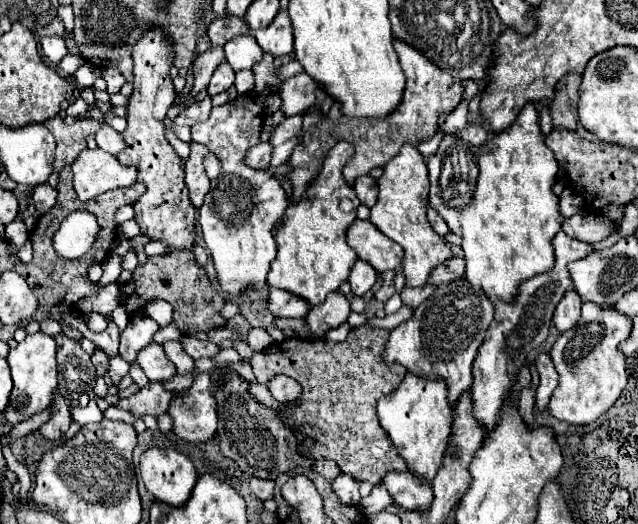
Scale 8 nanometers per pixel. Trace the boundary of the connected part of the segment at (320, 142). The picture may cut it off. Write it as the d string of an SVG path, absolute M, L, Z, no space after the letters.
M394 44L394 50L396 50L398 62L406 74L406 92L404 92L404 100L398 106L398 110L394 114L386 116L386 120L348 118L340 112L338 104L332 104L328 114L320 114L316 108L312 108L308 114L304 114L300 144L294 148L292 156L288 158L288 166L292 168L286 174L286 178L292 184L290 202L298 202L300 196L304 194L304 190L308 188L308 184L320 174L322 162L324 162L328 150L336 142L346 140L356 150L352 160L346 164L346 182L352 186L358 176L370 174L372 168L384 168L384 164L388 164L404 144L418 146L422 140L430 140L438 132L440 116L450 114L460 104L464 88L456 78L448 76L446 72L440 72L440 68L436 68L432 62L424 60L424 56L420 56L420 52L416 52L414 48L408 48L408 44Z

